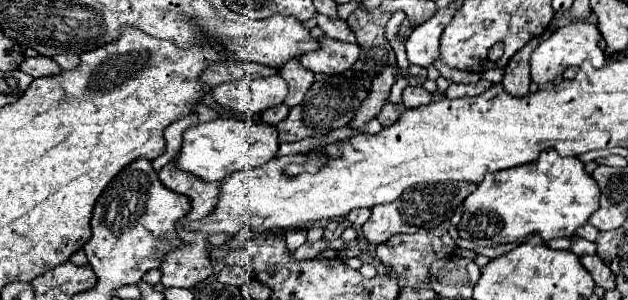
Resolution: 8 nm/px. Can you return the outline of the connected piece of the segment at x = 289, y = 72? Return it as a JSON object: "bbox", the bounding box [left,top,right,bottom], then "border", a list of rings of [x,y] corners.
{"bbox":[281,60,315,108],"border":[[[289,60],[287,64],[283,64],[281,72],[283,72],[283,78],[289,84],[289,94],[285,98],[285,104],[289,108],[293,108],[295,104],[301,104],[303,102],[305,92],[315,82],[315,74],[311,70],[307,70],[307,68],[303,68],[299,64],[299,60]]]}

